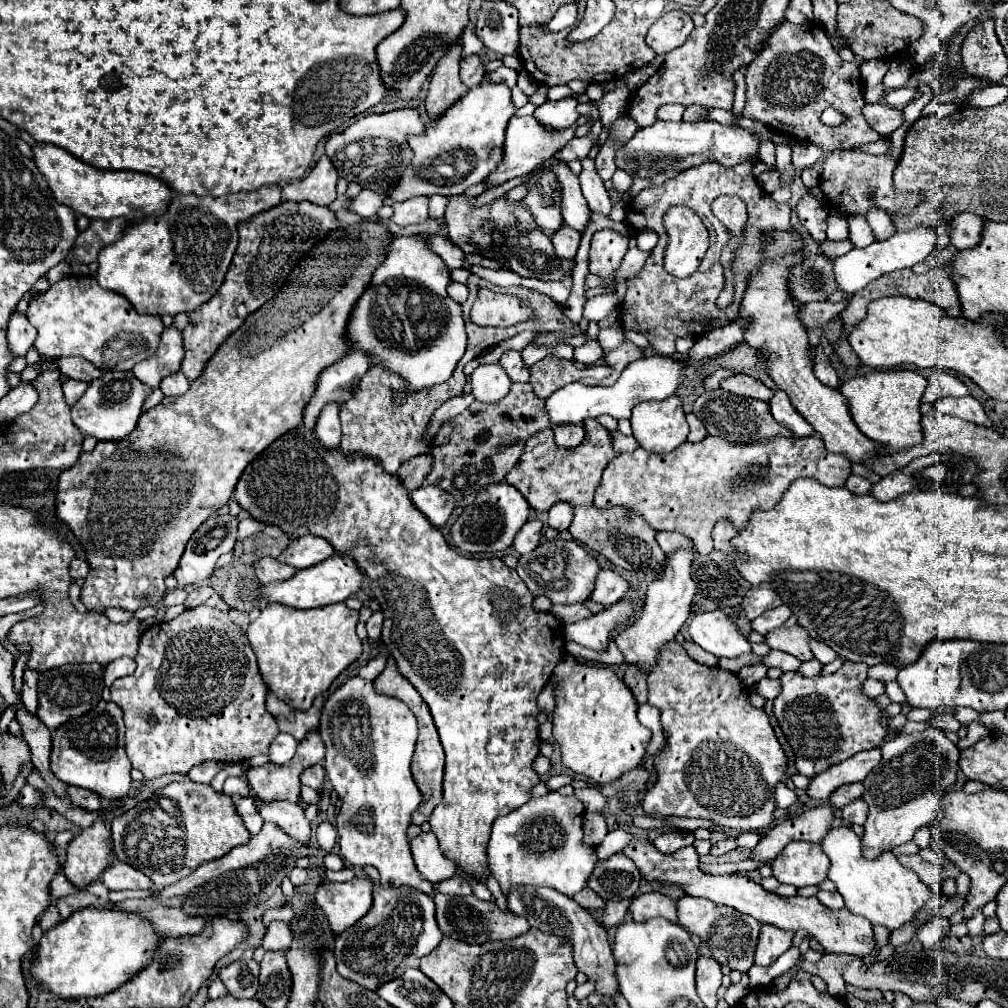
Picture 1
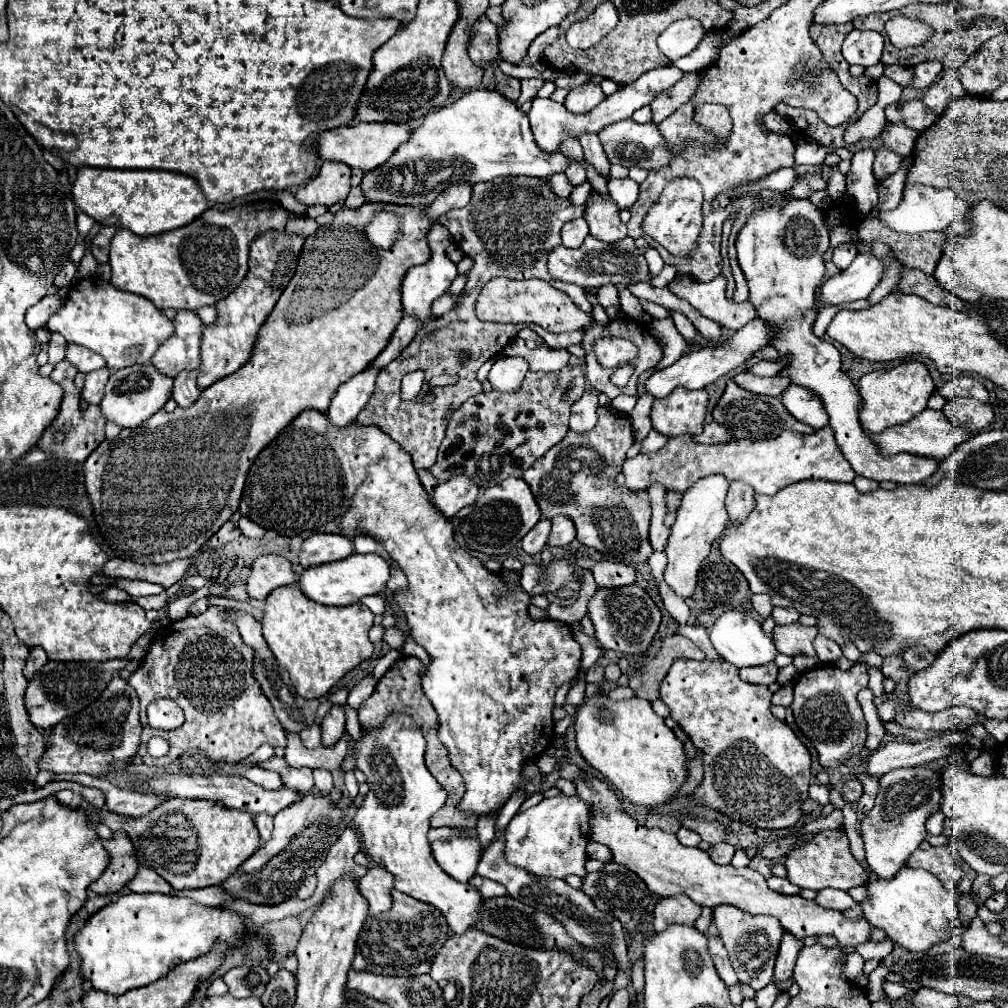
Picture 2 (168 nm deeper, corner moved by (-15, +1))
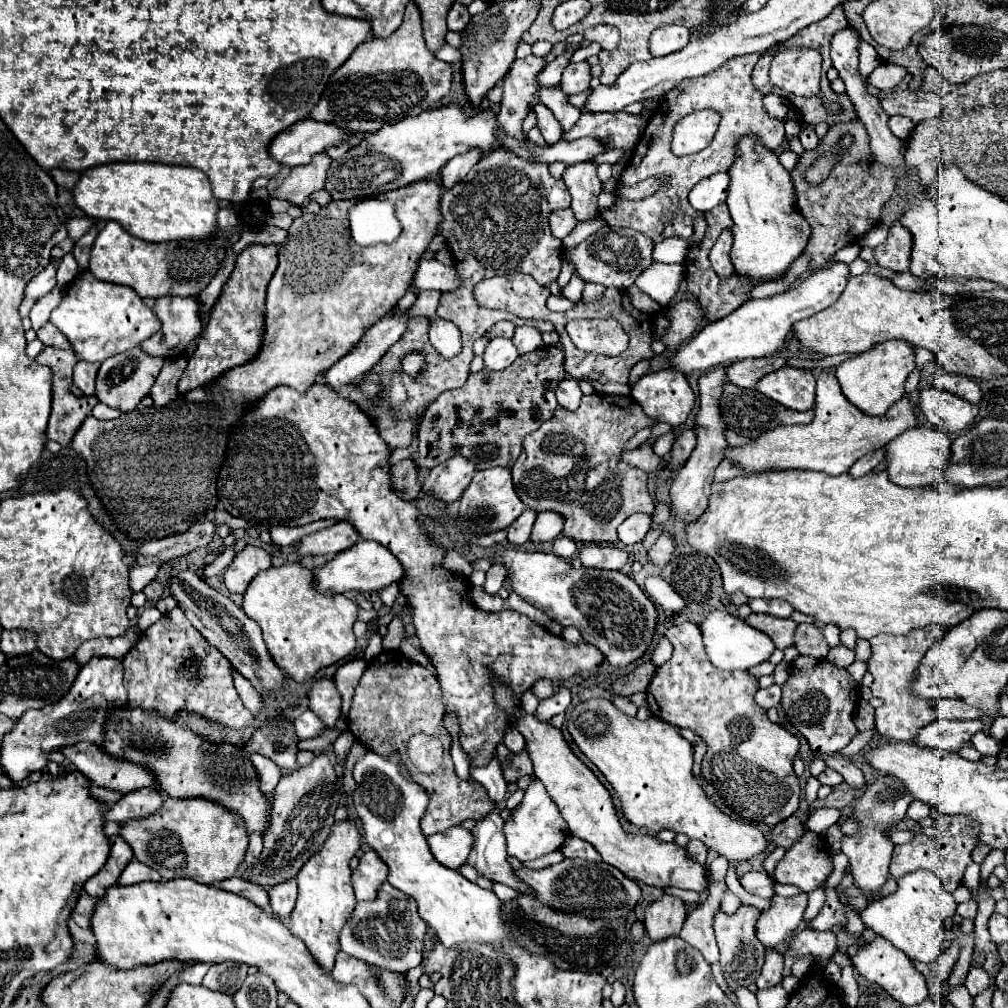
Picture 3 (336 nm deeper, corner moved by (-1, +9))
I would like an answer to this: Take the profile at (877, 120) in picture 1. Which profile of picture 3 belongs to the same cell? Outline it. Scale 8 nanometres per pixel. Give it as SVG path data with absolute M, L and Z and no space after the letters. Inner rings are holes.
M896 89L882 99L882 109L892 115L904 115L914 123L940 115L940 103L932 101L932 93Z

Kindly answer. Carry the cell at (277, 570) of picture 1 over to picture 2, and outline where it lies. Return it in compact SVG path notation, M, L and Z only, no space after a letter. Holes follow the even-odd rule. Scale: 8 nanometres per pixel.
M262 555L252 563L246 591L252 599L266 599L268 593L282 585L294 585L294 571L288 559L280 555Z

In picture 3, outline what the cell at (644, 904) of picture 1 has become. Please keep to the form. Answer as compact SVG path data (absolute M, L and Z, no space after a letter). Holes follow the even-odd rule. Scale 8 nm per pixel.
M664 893L660 899L656 899L646 907L644 927L652 941L678 935L684 921L686 921L686 905L680 897Z

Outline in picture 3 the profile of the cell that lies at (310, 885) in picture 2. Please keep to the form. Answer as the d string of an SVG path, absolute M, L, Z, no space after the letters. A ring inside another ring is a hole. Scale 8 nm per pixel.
M290 879L290 881L284 881L280 885L274 885L268 891L268 895L270 895L270 905L272 905L274 915L278 915L284 921L288 921L290 913L294 909L294 903L296 903L296 895L298 895L296 881Z

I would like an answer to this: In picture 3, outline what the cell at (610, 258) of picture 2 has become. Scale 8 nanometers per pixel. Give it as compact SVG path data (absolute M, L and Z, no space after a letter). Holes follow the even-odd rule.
M606 225L604 229L596 231L594 235L590 235L582 243L578 243L576 247L564 249L562 259L566 259L572 265L574 273L578 277L582 277L584 281L600 283L604 287L628 289L634 283L636 275L652 263L652 249L654 249L654 245L646 235L642 235L634 229Z

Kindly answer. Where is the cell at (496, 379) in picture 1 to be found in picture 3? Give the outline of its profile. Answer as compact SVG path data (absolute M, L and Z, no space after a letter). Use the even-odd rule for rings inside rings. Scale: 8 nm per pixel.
M496 337L488 343L484 351L484 367L490 371L502 371L514 363L518 357L518 351L510 339Z

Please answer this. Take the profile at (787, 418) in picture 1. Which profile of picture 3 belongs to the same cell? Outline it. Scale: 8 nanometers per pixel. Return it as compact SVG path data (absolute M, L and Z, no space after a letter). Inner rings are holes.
M786 365L762 377L756 389L784 407L794 411L808 411L814 407L816 379L810 369L794 369Z

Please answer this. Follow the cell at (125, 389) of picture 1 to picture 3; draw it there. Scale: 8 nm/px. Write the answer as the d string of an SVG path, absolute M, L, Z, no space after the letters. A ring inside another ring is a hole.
M134 347L130 351L118 353L110 359L106 359L100 369L98 369L98 377L96 377L96 397L100 403L118 409L122 413L126 411L134 411L136 405L150 393L150 387L154 385L160 369L162 369L164 359L158 357L150 357L146 353L142 353L140 347Z

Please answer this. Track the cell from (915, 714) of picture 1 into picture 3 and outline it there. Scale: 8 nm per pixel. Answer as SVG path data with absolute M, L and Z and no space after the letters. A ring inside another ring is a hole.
M930 625L926 629L914 629L906 635L876 635L870 639L872 645L872 657L868 659L868 671L874 675L872 693L874 697L880 697L884 701L882 707L876 709L876 731L882 737L888 737L892 741L910 741L916 737L920 727L926 727L928 723L936 719L980 719L982 711L966 705L958 699L918 699L910 693L910 679L918 669L920 659L924 653L944 635L946 629L940 625Z

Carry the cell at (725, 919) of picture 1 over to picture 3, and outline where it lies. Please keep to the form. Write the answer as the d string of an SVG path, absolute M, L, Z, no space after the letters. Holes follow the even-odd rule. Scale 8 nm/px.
M740 907L736 913L728 915L722 909L716 911L714 915L714 931L716 931L716 941L720 947L720 967L724 971L724 977L728 981L730 991L736 991L738 987L750 987L762 969L764 963L764 945L758 941L754 933L754 925L758 923L760 909L756 907Z

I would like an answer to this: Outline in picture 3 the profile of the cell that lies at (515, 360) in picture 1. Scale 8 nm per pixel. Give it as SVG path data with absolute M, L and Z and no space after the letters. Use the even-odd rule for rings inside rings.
M526 325L524 327L516 327L512 343L516 345L516 349L518 349L520 355L532 353L534 349L540 349L544 345L542 343L542 335L534 327L526 327Z

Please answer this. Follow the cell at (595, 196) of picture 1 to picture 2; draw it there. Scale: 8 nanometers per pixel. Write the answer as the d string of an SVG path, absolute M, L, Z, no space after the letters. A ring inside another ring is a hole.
M580 133L580 135L578 135L578 141L580 141L582 149L584 149L586 161L590 161L590 163L596 167L596 171L598 171L602 177L608 179L610 161L604 157L604 149L602 149L602 145L600 145L600 141L598 141L598 135L596 135L596 133Z

